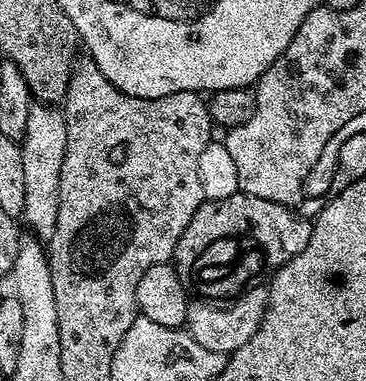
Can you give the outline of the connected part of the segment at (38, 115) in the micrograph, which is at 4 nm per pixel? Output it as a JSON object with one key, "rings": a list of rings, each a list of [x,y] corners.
{"rings":[[[34,103],[30,107],[30,116],[26,119],[26,135],[24,140],[19,142],[22,151],[22,168],[25,173],[26,182],[26,203],[22,221],[29,225],[31,232],[41,242],[47,243],[54,235],[54,223],[58,221],[58,187],[62,183],[62,159],[66,159],[66,119],[63,112],[52,103]]]}

